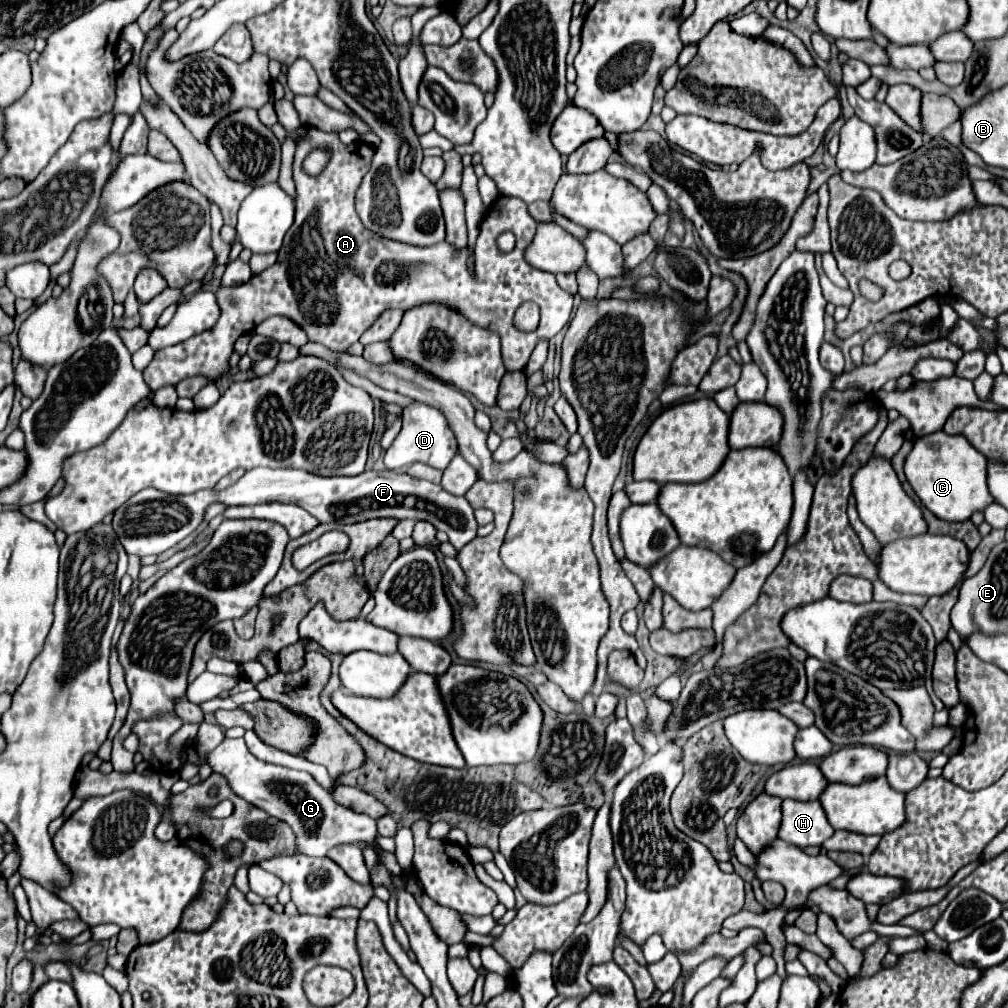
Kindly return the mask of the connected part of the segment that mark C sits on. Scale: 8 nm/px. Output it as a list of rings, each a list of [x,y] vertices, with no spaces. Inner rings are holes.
[[[935,432],[931,436],[917,438],[913,442],[913,450],[905,458],[905,476],[919,500],[941,520],[969,520],[975,512],[985,512],[985,508],[993,504],[987,486],[987,458],[973,448],[965,436]]]

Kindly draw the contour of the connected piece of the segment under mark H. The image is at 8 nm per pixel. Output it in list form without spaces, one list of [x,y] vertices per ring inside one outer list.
[[[783,802],[783,824],[779,838],[803,846],[821,846],[829,836],[833,836],[833,826],[827,822],[825,810],[819,802]]]

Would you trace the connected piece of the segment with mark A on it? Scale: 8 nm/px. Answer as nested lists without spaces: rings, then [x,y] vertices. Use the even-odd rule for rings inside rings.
[[[305,126],[305,136],[297,140],[293,160],[293,180],[297,186],[295,222],[285,234],[277,262],[241,286],[217,290],[221,318],[213,330],[205,330],[181,344],[155,352],[155,358],[143,370],[143,378],[151,390],[167,384],[175,386],[195,374],[211,378],[223,376],[233,352],[233,342],[277,314],[305,328],[311,342],[343,352],[355,344],[385,310],[399,308],[407,312],[409,308],[429,302],[443,304],[473,324],[499,334],[507,372],[523,370],[539,340],[551,340],[569,322],[573,294],[557,284],[555,274],[535,270],[523,258],[523,250],[529,240],[533,240],[537,226],[523,200],[499,196],[485,212],[479,224],[479,238],[473,246],[473,274],[467,268],[467,246],[453,248],[449,242],[443,242],[419,248],[381,238],[367,230],[355,212],[353,198],[359,180],[369,172],[373,152],[375,148],[369,144],[353,142],[345,146],[337,132]],[[317,146],[329,146],[333,154],[319,176],[307,176],[301,170],[301,162],[305,154]],[[503,232],[513,232],[517,238],[511,252],[501,252],[497,246],[497,236]],[[523,302],[535,302],[541,308],[541,322],[533,332],[521,332],[513,324],[515,310]]]

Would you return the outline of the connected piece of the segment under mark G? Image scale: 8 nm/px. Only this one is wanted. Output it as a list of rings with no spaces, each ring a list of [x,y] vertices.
[[[225,738],[217,746],[217,750],[207,756],[207,762],[211,764],[213,772],[219,772],[227,778],[229,786],[237,796],[287,822],[293,828],[293,832],[297,834],[297,854],[325,856],[333,846],[343,842],[375,842],[377,822],[371,816],[357,814],[337,804],[331,794],[313,780],[311,774],[255,758],[247,750],[243,738]]]

